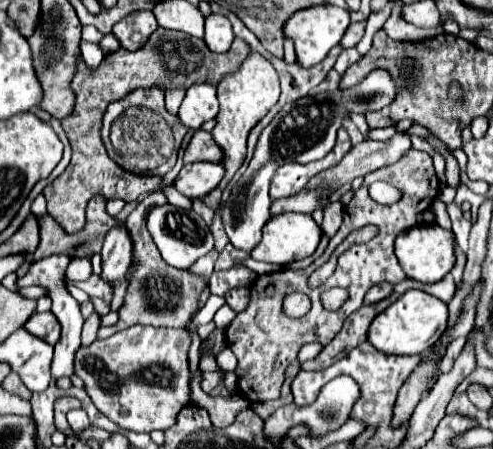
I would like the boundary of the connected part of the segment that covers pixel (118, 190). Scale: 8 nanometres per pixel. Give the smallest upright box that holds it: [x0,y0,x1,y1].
[44,27,250,233]

